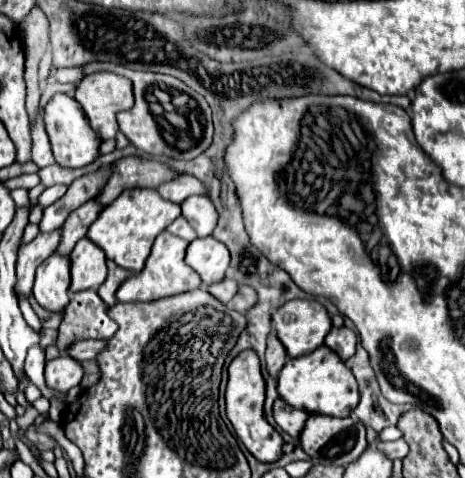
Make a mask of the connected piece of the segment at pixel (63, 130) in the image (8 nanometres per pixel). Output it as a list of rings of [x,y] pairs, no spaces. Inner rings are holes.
[[[64,93],[54,95],[46,105],[44,123],[52,143],[52,153],[56,157],[56,163],[60,163],[62,167],[86,167],[100,155],[102,139],[94,129],[90,129],[90,123],[84,117],[84,111],[80,109],[74,97],[68,97]]]

